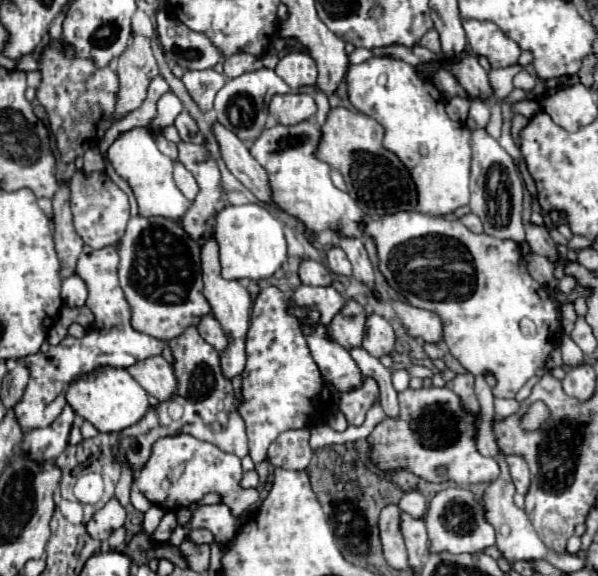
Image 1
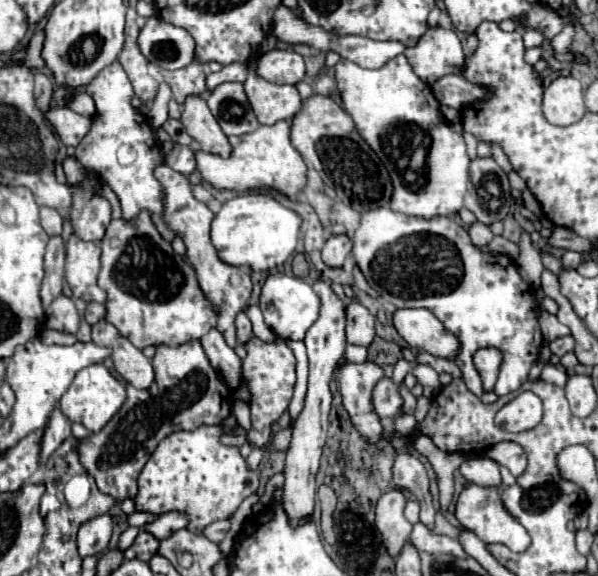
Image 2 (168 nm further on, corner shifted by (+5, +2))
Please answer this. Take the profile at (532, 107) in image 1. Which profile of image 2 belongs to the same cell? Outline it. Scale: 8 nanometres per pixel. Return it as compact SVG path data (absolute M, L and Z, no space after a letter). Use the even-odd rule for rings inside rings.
M445 75L445 77L437 79L431 85L431 89L439 103L449 105L453 109L461 109L469 101L475 101L475 99L481 99L487 95L485 87L473 85L473 83L465 81L465 77L461 77L461 75Z

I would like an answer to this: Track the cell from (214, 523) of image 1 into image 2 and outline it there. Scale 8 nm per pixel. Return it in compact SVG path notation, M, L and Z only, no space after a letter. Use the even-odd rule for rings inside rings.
M171 511L171 513L163 513L159 515L155 521L143 525L143 531L151 533L153 537L157 539L165 539L169 537L171 533L183 529L187 525L187 517L183 513L177 513L177 511Z

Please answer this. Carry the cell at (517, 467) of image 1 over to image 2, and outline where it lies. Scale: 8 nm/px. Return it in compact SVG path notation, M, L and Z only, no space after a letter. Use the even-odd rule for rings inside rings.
M501 441L497 445L493 445L487 451L487 457L491 457L493 461L497 461L499 465L505 465L513 477L523 475L525 467L527 467L527 455L523 451L523 447L519 443L511 443L511 441Z

